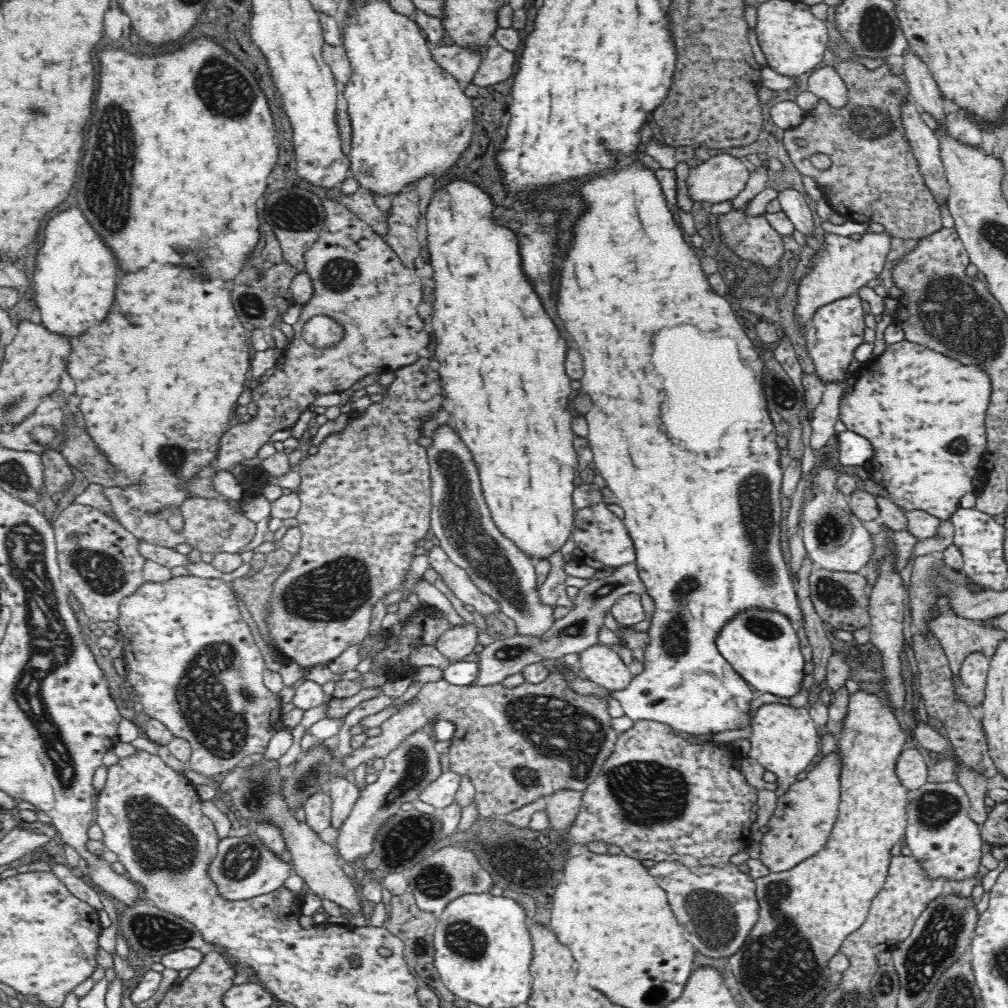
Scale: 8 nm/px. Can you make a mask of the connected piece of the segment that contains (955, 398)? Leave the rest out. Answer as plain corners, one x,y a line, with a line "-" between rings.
908,342
889,344
880,358
863,362
854,375
852,391
841,396
839,419
847,430
872,443
874,456
865,466
869,478
888,491
889,498
906,511
923,510
948,520
959,509
961,498
975,491
972,478
987,454
984,416
992,396
991,378
977,365
962,365
956,358

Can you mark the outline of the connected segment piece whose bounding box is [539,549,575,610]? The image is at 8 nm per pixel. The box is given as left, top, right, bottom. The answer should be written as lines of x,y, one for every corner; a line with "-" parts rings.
560,549
555,550
548,560
551,570
539,589
540,603
554,607
564,606
572,610
575,604
567,596
566,578
568,574
564,571
564,560

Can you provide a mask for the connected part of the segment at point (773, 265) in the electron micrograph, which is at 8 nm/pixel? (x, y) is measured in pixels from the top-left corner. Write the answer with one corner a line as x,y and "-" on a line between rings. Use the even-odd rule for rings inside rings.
742,206
738,211
732,211
728,214
716,216
716,223
721,230
720,238
726,244
727,248
732,250
740,258
754,263
764,268
777,269
778,263
784,254
784,245
782,244
782,235
780,235
766,220
766,215
762,217
748,217
746,208

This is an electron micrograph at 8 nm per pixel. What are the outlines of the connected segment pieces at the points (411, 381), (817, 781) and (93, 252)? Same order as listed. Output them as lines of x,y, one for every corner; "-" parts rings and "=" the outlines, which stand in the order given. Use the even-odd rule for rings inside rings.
423,354
423,356
417,361
414,362
414,364
404,365
398,370
394,371
394,380
392,380
391,383
388,384
388,386
385,388
386,392
383,396
382,401
370,404
368,408
366,408
366,412
364,414
359,414
359,412
351,412
351,423
344,428
343,430
340,430
340,432
334,432
334,434
329,434
320,444
318,452
315,455
304,455
302,460
299,462
299,464
296,467
296,470
299,472
301,476
301,483
296,489
296,493
298,495
298,498
301,502
301,507
299,508
299,511
297,512
297,515
295,518
298,520
298,528
301,530
301,541
300,541
300,548
298,549
298,552
293,555
292,562
288,564
288,568
286,568
286,572
282,572
280,574
280,578
272,584
272,596
270,596
270,602
268,602
268,605
270,605
270,609
267,610
268,618
266,618
266,625
268,625
268,629
270,629
270,637
274,639
275,643
275,650
279,652
279,654
283,654
283,656
287,656
291,662
296,662
296,664
300,664
303,668
308,668
309,666
316,666
316,664
328,664
329,662
332,662
335,658
338,658
346,648
350,648
350,646
354,646
354,644
361,644
361,642
367,637
370,631
370,626
372,622
372,611
373,606
376,605
380,600
385,599
388,594
390,594
393,591
400,591
403,590
402,582
404,582
405,576
407,573
411,573
411,563
414,559
414,550
416,550
417,546
416,543
419,540
422,540
426,537
426,533
428,532
428,529
430,528
430,511
431,511
431,490
430,490
430,471
429,471
429,458
426,454
426,449
422,447
418,443
418,438
423,437
420,433
420,425
423,422
426,422
432,415
440,408
442,407
442,396
443,396
443,388
440,387
440,384
438,383
438,380
440,379
440,375
438,374
438,371
433,370
430,367
430,361
431,357
427,354
=
839,752
823,756
806,778
796,781
782,796
777,797
776,808
767,822
768,832
759,842
759,859
771,873
790,870
824,848
839,811
840,767
=
78,206
66,208
46,222
42,248
38,250
34,268
35,301
40,309
41,323
54,335
76,338
90,322
98,322
112,306
116,290
118,262
98,232
88,224

